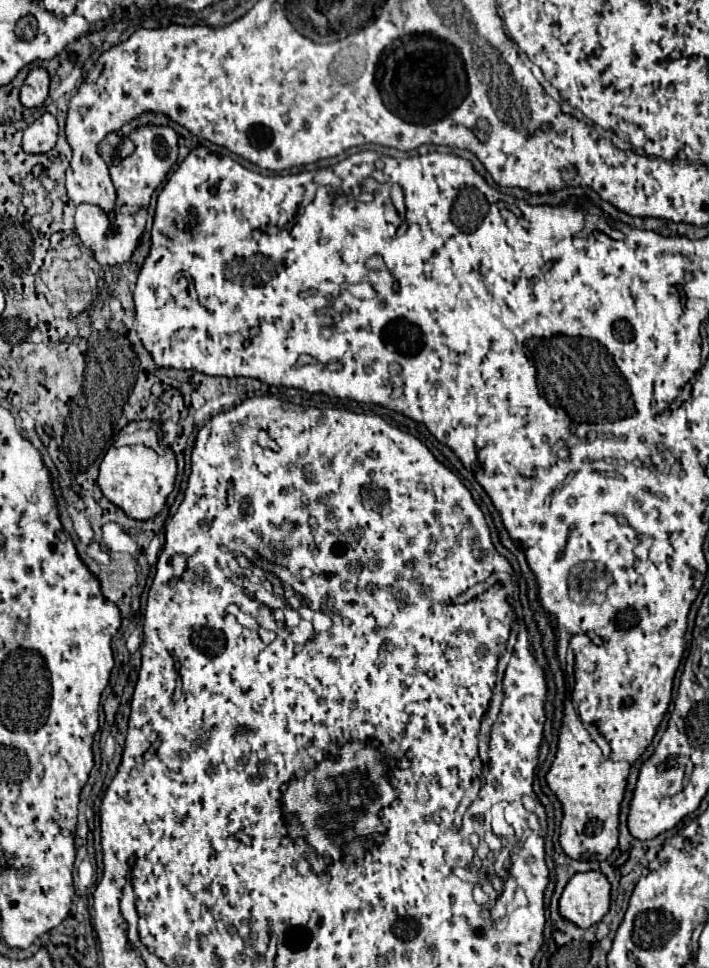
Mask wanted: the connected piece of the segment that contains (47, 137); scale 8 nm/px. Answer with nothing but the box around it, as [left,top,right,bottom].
[22,113,58,153]

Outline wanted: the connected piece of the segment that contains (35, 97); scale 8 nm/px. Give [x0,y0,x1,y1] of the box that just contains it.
[20,67,50,107]

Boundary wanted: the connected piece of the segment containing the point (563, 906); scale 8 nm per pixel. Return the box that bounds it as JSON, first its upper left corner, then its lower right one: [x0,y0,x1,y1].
[560,871,612,929]

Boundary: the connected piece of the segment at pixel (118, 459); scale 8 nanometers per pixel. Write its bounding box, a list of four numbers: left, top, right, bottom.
[98,443,178,521]

